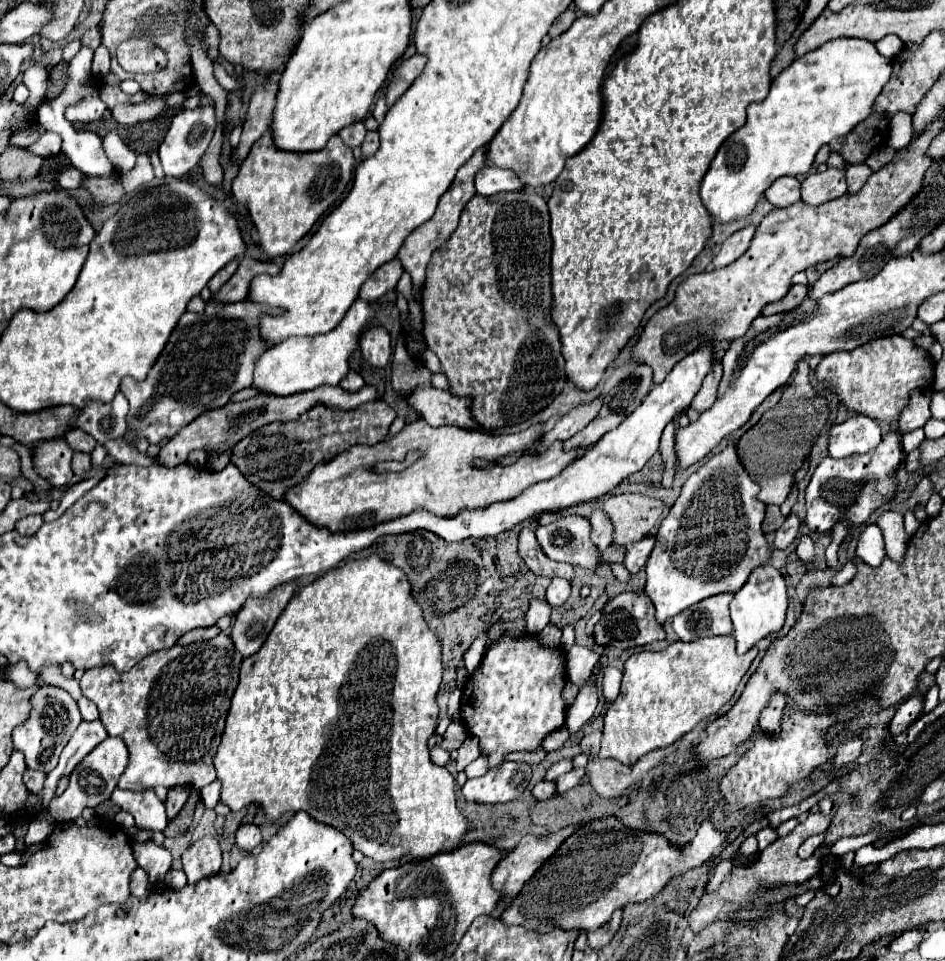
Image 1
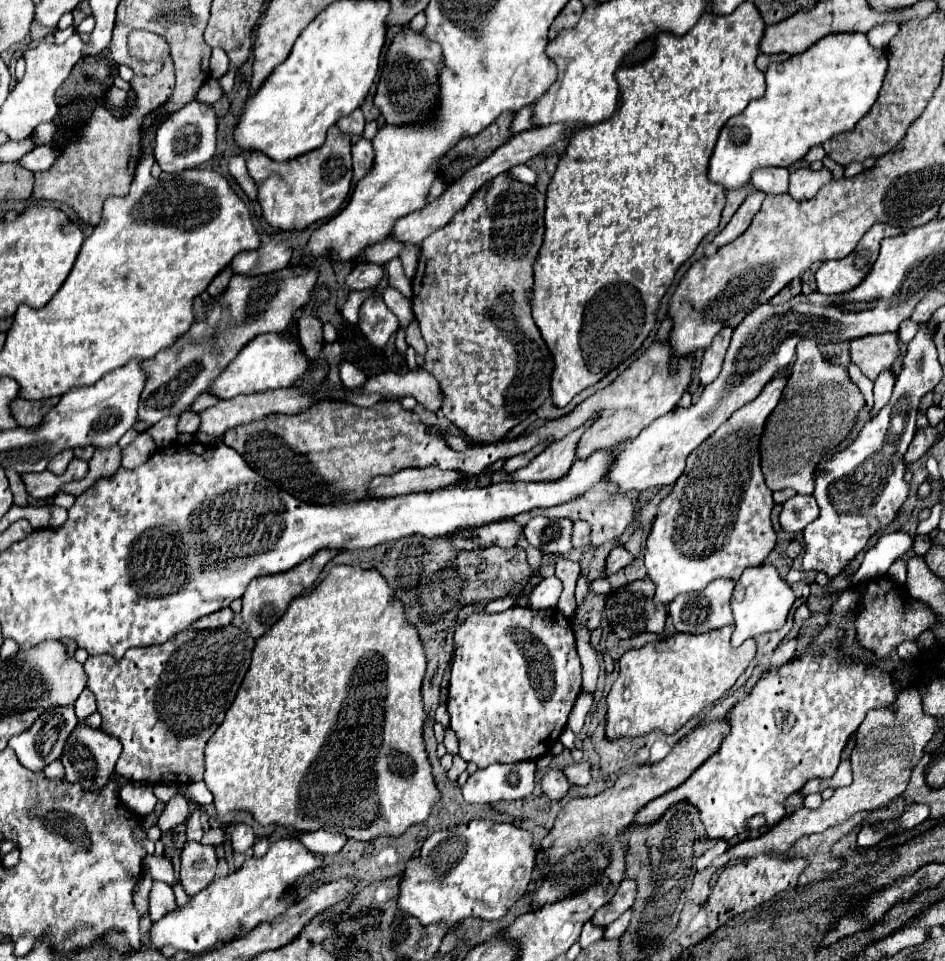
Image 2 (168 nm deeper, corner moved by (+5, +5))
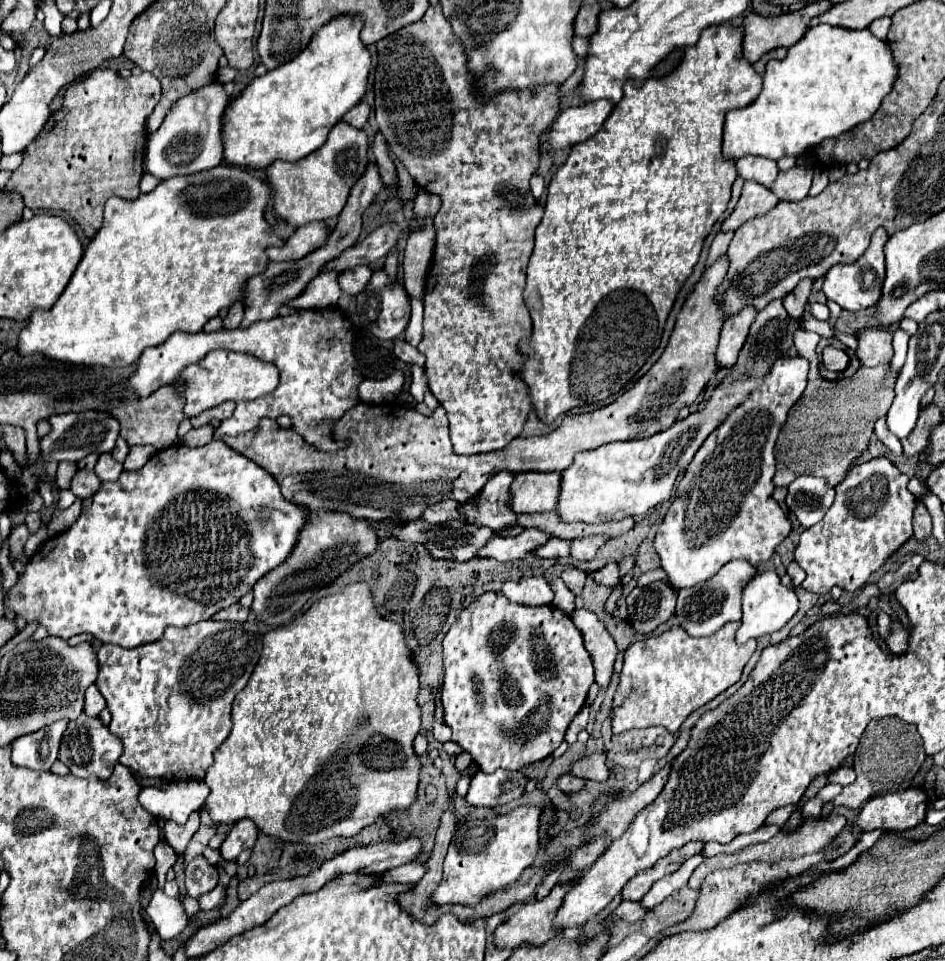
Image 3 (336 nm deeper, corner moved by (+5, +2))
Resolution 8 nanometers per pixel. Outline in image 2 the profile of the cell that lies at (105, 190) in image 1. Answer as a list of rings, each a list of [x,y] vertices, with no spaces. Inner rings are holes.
[[[134,30],[128,36],[128,48],[130,54],[138,60],[150,62],[160,60],[162,70],[154,76],[136,76],[132,78],[132,90],[136,90],[136,102],[128,110],[128,114],[116,118],[106,106],[98,104],[88,118],[88,122],[78,128],[80,140],[74,140],[74,146],[62,144],[58,148],[56,160],[46,172],[36,172],[34,178],[34,192],[32,196],[38,200],[60,200],[70,202],[72,210],[78,214],[78,218],[90,226],[96,226],[102,216],[102,204],[108,196],[126,196],[130,190],[136,164],[140,160],[142,148],[140,148],[140,132],[142,132],[142,118],[156,110],[160,104],[170,98],[175,85],[175,68],[168,58],[168,44],[158,34],[146,32],[146,30]],[[132,150],[134,150],[134,168],[132,168]]]

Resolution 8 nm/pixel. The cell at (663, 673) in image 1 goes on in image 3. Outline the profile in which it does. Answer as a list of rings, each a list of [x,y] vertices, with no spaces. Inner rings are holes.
[[[726,623],[710,637],[690,637],[680,627],[674,627],[658,637],[632,643],[624,653],[624,667],[614,693],[614,735],[654,725],[662,725],[670,733],[676,733],[692,711],[734,685],[756,651],[754,639],[746,645],[734,641],[738,625],[740,623]]]

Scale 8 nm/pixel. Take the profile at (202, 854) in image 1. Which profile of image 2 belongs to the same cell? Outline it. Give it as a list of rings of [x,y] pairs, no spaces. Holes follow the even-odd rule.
[[[188,842],[180,858],[182,858],[180,884],[186,890],[186,894],[196,896],[214,880],[216,862],[218,862],[214,848],[204,846],[200,842]]]

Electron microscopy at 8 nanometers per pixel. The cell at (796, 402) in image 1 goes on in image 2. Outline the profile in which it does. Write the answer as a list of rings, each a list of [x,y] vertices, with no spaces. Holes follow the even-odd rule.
[[[800,340],[782,400],[768,418],[760,440],[762,472],[768,488],[792,488],[798,494],[812,494],[818,462],[852,432],[864,406],[864,394],[850,380],[848,370],[826,362],[816,340]]]

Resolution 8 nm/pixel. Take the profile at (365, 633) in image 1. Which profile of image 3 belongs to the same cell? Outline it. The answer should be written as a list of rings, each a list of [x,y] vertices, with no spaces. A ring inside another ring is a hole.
[[[364,581],[348,583],[338,593],[318,599],[316,603],[310,605],[310,609],[304,615],[296,617],[292,623],[268,631],[262,637],[262,643],[264,647],[260,661],[248,685],[234,699],[232,731],[226,737],[226,741],[214,751],[214,763],[204,777],[204,783],[210,787],[206,809],[210,811],[212,821],[234,823],[240,819],[252,819],[264,835],[278,837],[284,841],[300,841],[314,845],[330,837],[354,837],[364,827],[372,825],[378,817],[388,817],[394,811],[406,811],[418,797],[420,769],[422,769],[422,763],[412,747],[412,741],[420,731],[420,707],[416,703],[416,695],[420,691],[420,681],[418,681],[420,669],[414,663],[410,647],[406,645],[402,627],[378,615],[374,605],[374,595],[368,583]]]

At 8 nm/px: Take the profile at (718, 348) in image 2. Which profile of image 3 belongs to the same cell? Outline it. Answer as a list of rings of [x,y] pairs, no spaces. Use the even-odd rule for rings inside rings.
[[[754,307],[742,309],[742,313],[730,317],[724,321],[724,327],[720,331],[720,341],[716,349],[716,363],[718,369],[728,369],[734,365],[734,359],[738,357],[738,351],[742,349],[742,343],[746,341],[748,327],[754,321]]]

